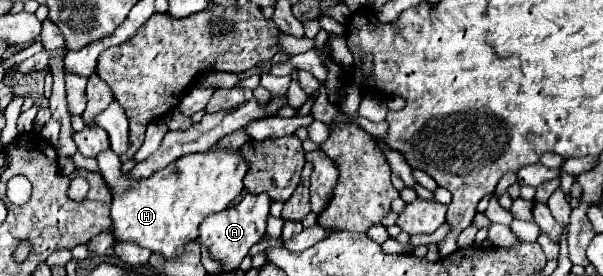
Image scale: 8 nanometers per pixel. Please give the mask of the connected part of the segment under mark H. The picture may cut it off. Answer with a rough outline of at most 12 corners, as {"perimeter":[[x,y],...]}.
{"perimeter":[[239,150],[189,154],[145,180],[101,152],[121,242],[183,254],[243,190]]}

